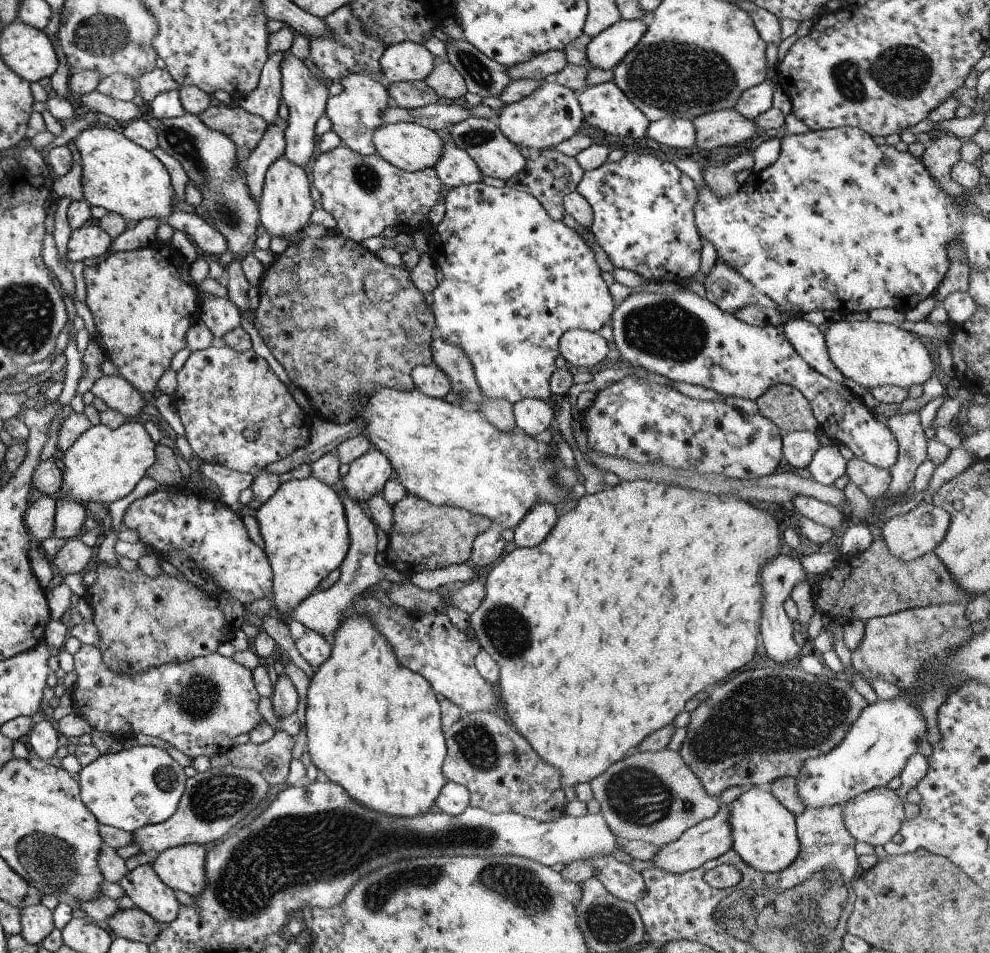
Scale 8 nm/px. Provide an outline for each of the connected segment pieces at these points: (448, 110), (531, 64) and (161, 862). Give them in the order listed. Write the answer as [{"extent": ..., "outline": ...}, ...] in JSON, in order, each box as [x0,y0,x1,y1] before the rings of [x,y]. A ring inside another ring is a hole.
[{"extent":[381,103,503,136],"outline":[[[433,103],[424,107],[414,109],[399,108],[392,104],[389,108],[383,110],[381,120],[387,124],[415,123],[419,126],[435,130],[442,136],[448,136],[448,128],[467,118],[484,118],[497,123],[499,112],[503,106],[498,109],[490,109],[479,103],[475,106],[463,107],[457,104]]]},{"extent":[505,50,567,81],"outline":[[[553,50],[541,53],[523,64],[515,64],[511,68],[505,67],[505,74],[513,81],[519,78],[542,80],[557,74],[565,64],[567,60],[563,50]]]},{"extent":[154,843,205,898],"outline":[[[195,843],[173,847],[154,855],[155,874],[172,891],[187,892],[192,898],[205,888],[205,850]]]}]

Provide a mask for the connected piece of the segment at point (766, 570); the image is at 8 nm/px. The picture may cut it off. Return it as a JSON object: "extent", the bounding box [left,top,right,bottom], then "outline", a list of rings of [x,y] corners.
{"extent":[759,555,820,664],"outline":[[[779,555],[771,560],[767,560],[767,564],[759,570],[759,586],[763,592],[763,604],[761,605],[761,618],[759,628],[759,640],[763,644],[765,656],[773,662],[773,664],[785,664],[784,662],[792,662],[799,655],[800,648],[793,641],[791,632],[795,624],[785,615],[783,611],[783,602],[791,596],[794,587],[807,580],[810,585],[815,584],[820,578],[817,576],[807,576],[803,572],[803,566],[800,561],[792,556]]]}

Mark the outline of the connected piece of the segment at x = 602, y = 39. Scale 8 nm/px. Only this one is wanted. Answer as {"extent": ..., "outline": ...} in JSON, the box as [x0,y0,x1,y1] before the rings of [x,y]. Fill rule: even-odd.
{"extent":[585,19,647,69],"outline":[[[621,19],[599,32],[597,36],[591,37],[591,42],[585,46],[589,67],[612,69],[639,42],[645,30],[647,26],[643,20]]]}

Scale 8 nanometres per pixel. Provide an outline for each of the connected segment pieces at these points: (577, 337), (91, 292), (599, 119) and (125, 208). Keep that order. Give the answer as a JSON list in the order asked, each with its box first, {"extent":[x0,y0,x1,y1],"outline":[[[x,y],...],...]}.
[{"extent":[558,329,611,371],"outline":[[[571,329],[559,337],[558,352],[571,367],[583,371],[601,362],[611,351],[599,333]]]},{"extent":[82,242,199,392],"outline":[[[154,242],[152,245],[149,245],[147,248],[138,248],[130,251],[114,251],[109,253],[105,260],[97,262],[94,266],[84,266],[82,268],[82,277],[85,283],[82,299],[85,301],[91,316],[93,317],[93,324],[95,325],[97,342],[100,344],[103,353],[106,355],[106,358],[113,363],[117,374],[127,380],[135,390],[139,392],[153,392],[155,386],[161,375],[168,369],[169,362],[171,357],[175,352],[185,348],[185,339],[184,334],[188,328],[191,326],[195,320],[199,317],[199,308],[198,308],[198,290],[195,288],[192,283],[191,276],[189,276],[189,265],[183,255],[179,251],[175,250],[173,246],[165,245],[161,242]]]},{"extent":[577,81,649,138],"outline":[[[613,81],[603,82],[602,84],[592,85],[587,87],[581,94],[577,96],[577,102],[583,114],[583,121],[587,122],[599,130],[603,130],[607,134],[615,134],[615,136],[641,138],[646,134],[649,121],[641,110],[637,110],[627,96],[615,86]]]},{"extent":[73,125,175,225],"outline":[[[95,125],[79,132],[73,139],[81,164],[81,192],[91,206],[101,206],[108,213],[122,216],[130,225],[155,218],[164,221],[173,214],[175,193],[170,176],[151,151],[127,140],[121,132]]]}]

